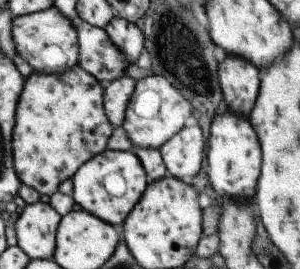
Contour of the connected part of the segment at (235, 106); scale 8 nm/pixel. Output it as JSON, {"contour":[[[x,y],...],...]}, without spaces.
{"contour":[[[229,55],[218,62],[218,77],[229,110],[250,118],[259,94],[259,68],[239,55]]]}

